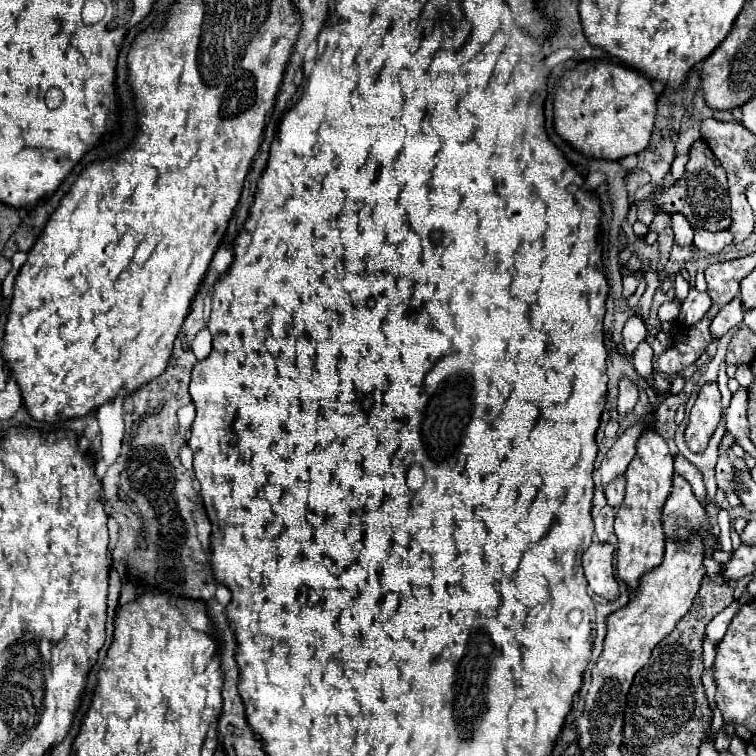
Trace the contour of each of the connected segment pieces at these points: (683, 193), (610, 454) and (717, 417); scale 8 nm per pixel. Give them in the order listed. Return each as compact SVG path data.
M696 140L690 146L690 160L686 164L686 172L682 180L678 180L674 186L658 190L654 200L650 202L638 202L638 220L644 224L650 224L654 218L656 208L664 212L680 212L688 218L692 228L706 228L710 232L726 230L730 222L730 196L728 196L728 184L726 184L726 172L712 154L712 150L706 146L706 142Z
M636 424L636 426L628 428L616 440L616 444L606 452L606 456L598 468L602 488L606 488L610 482L614 482L616 478L620 478L626 472L626 466L630 464L630 460L634 456L634 448L636 448L636 442L638 442L638 436L642 434L642 430L644 430L644 424Z
M708 382L700 388L698 398L690 412L690 422L686 428L686 444L692 452L702 452L722 420L720 390L716 382Z

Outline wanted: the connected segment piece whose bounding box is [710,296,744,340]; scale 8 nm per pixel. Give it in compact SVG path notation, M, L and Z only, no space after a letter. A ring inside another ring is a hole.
M736 296L732 302L728 302L712 320L710 324L710 332L712 332L712 338L722 338L728 330L736 328L742 324L742 316L744 316L744 310L740 306L740 298Z

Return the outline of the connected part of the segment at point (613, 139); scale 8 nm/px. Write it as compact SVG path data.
M582 62L576 70L566 72L558 82L556 98L554 98L554 128L556 132L570 142L578 152L594 158L610 158L620 160L628 154L642 152L652 136L654 116L656 116L658 96L650 84L650 78L638 70L626 68L622 64L610 62Z

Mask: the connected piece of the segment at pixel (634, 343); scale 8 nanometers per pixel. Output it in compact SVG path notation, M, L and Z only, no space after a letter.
M636 312L632 318L628 318L628 322L622 330L622 342L624 342L624 348L626 348L628 356L634 356L634 350L638 348L638 344L642 340L646 340L646 336L648 336L646 324L644 324L640 312Z

